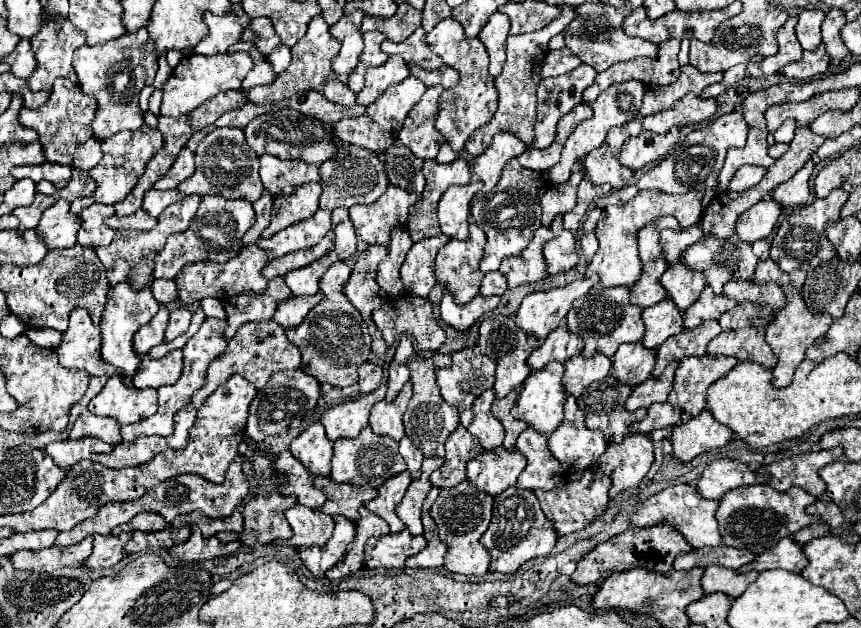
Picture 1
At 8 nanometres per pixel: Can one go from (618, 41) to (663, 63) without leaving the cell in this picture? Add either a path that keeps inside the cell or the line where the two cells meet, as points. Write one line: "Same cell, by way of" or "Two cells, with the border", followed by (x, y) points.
Two cells, with the border (597, 73), (604, 72), (604, 70), (618, 62), (632, 61), (641, 57), (656, 57), (659, 45)

